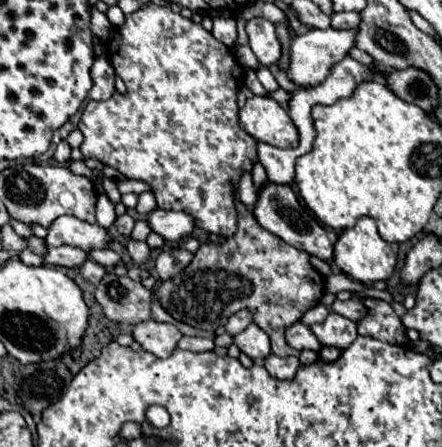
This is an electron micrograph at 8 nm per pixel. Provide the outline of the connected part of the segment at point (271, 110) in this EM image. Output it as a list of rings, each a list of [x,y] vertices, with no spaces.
[[[252,96],[240,110],[240,126],[256,140],[278,148],[298,146],[298,128],[270,96]]]

